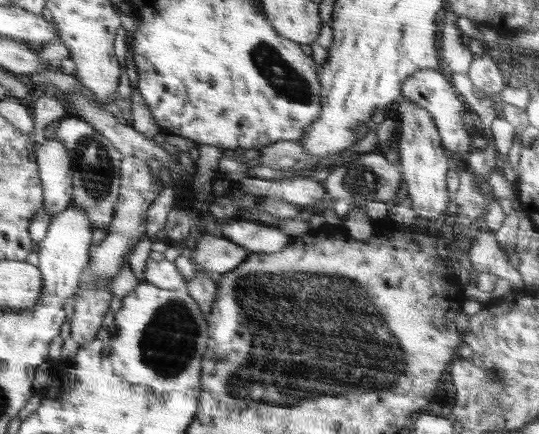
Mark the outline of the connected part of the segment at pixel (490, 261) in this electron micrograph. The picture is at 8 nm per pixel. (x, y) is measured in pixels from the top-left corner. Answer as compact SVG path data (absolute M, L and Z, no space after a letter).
M481 229L476 235L476 242L469 248L468 257L474 267L474 271L484 273L488 271L499 278L508 280L517 291L523 288L523 279L519 270L516 270L509 262L509 254L498 247L494 232Z

